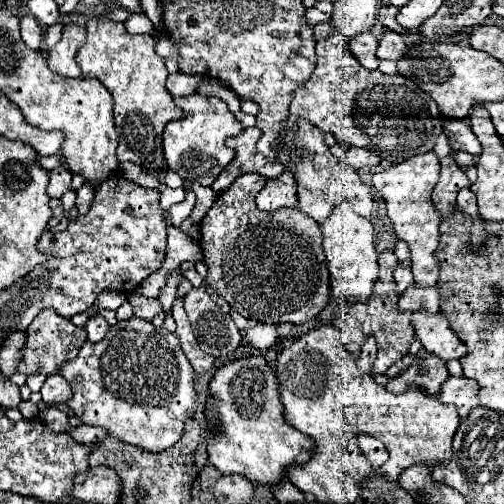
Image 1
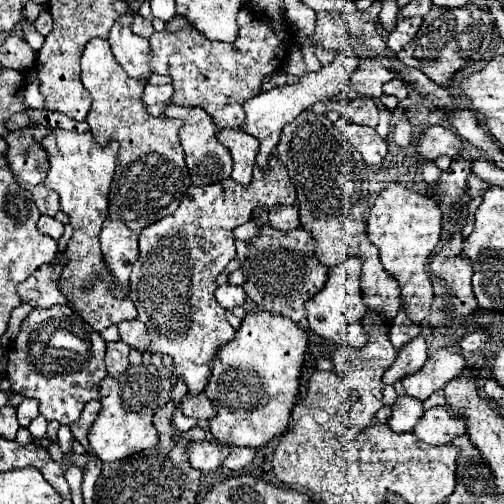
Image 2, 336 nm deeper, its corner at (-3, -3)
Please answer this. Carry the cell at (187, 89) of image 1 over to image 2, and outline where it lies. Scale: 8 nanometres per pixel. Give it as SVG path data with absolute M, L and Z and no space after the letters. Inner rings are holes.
M146 84L144 94L142 94L142 100L144 100L144 104L152 106L152 104L160 104L160 102L170 102L172 94L174 94L174 86L172 84L168 84L168 86Z

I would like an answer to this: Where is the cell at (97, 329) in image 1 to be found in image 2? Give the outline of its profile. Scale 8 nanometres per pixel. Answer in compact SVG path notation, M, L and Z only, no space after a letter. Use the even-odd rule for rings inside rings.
M122 340L118 342L108 342L106 344L106 356L104 356L104 362L106 362L106 370L108 374L120 374L124 372L124 368L128 368L128 344L124 344Z

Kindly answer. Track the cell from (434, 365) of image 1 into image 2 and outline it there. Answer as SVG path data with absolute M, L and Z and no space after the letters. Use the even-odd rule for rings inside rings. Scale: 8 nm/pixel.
M404 394L398 396L398 400L394 402L388 424L394 432L410 432L416 426L416 422L422 418L422 414L424 414L422 400L414 400L412 396Z

